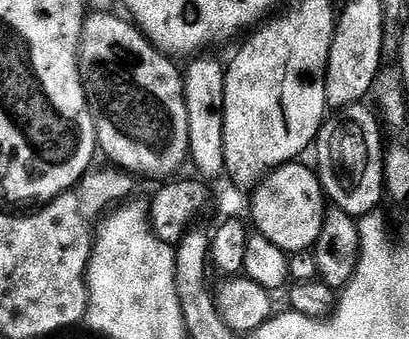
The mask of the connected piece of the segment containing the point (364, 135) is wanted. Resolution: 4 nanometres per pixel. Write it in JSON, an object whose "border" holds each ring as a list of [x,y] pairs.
{"border":[[[361,103],[331,111],[323,120],[316,141],[316,171],[327,201],[355,218],[371,215],[377,209],[374,207],[384,200],[386,186],[386,148],[378,129],[379,117],[366,107]]]}

